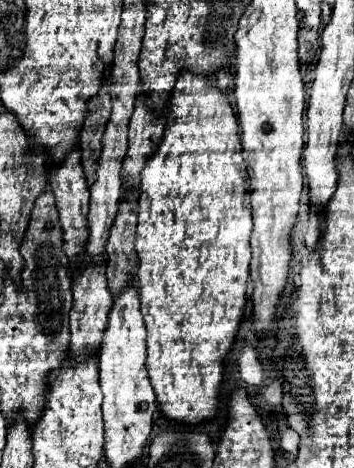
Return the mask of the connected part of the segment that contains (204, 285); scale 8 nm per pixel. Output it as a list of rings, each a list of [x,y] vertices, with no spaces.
[[[183,71],[175,83],[175,89],[171,93],[171,105],[169,105],[169,117],[163,141],[157,149],[157,153],[145,163],[143,175],[141,175],[141,197],[139,197],[139,227],[137,227],[137,255],[139,255],[139,267],[137,267],[137,285],[139,285],[139,301],[141,301],[141,313],[147,327],[147,371],[151,385],[157,395],[157,403],[161,413],[169,421],[177,423],[191,423],[199,425],[207,419],[213,419],[217,415],[217,403],[219,403],[219,389],[223,381],[223,361],[235,341],[239,321],[247,303],[247,279],[249,279],[249,259],[251,259],[251,247],[249,247],[249,235],[253,229],[251,221],[251,203],[249,203],[249,191],[245,189],[247,183],[247,171],[243,163],[241,153],[241,139],[239,139],[239,123],[237,117],[227,101],[227,93],[221,93],[213,81],[193,75],[189,71]]]

